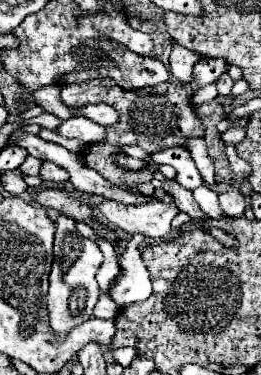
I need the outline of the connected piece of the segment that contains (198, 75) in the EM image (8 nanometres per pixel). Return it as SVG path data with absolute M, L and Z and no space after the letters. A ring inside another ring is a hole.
M199 59L193 67L193 81L189 85L183 83L161 83L157 87L143 87L143 89L121 89L115 81L107 79L95 79L95 81L87 81L87 83L79 83L79 85L65 85L61 89L61 97L63 103L69 109L79 109L83 105L89 103L107 103L111 105L117 113L119 119L113 125L107 125L107 139L99 141L99 143L91 143L85 145L83 149L83 157L87 161L87 165L91 165L97 173L101 173L107 181L111 181L111 185L119 185L125 187L133 193L137 193L139 183L147 183L153 179L153 173L159 171L157 163L145 163L143 169L139 171L127 171L123 167L119 167L115 163L115 155L123 153L125 145L139 145L145 153L153 155L159 151L165 151L167 147L187 147L189 139L195 137L203 137L205 127L203 127L203 119L197 115L197 109L193 105L193 93L197 89L201 89L203 85L209 85L213 81L217 81L223 73L227 71L227 63L223 59Z

